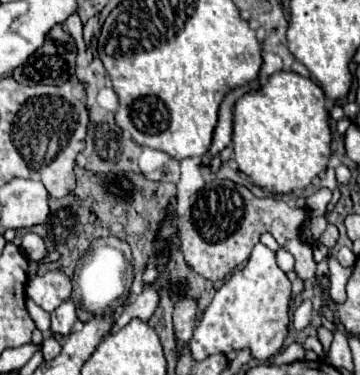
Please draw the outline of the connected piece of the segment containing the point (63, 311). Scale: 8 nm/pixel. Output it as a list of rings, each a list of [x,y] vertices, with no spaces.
[[[64,301],[64,305],[60,305],[56,311],[50,313],[52,315],[52,325],[50,325],[50,331],[52,333],[58,333],[62,337],[68,337],[74,323],[78,321],[78,315],[76,315],[76,307],[72,301]]]

